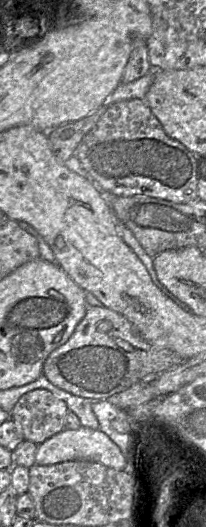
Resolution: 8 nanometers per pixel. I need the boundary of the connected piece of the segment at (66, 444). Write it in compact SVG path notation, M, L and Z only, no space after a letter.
M81 426L77 430L64 429L37 447L37 465L53 465L64 461L88 460L101 463L118 471L126 468L127 460L118 445L101 430Z

